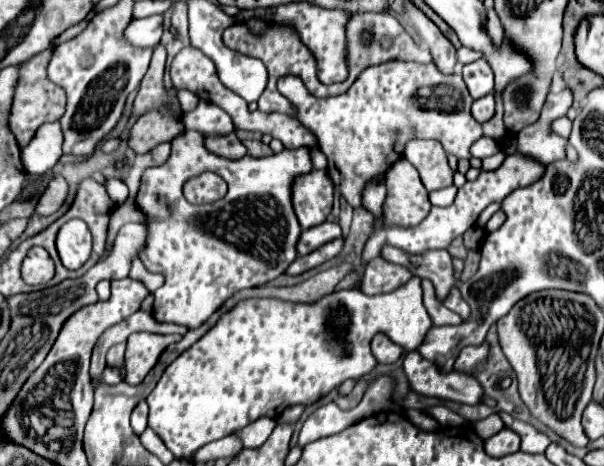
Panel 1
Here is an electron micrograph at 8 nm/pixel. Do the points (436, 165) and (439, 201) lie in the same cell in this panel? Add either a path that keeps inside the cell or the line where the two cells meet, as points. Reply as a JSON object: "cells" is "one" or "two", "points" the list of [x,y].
{"cells":"two","points":[[429,194],[432,193],[432,191],[438,191],[438,189],[445,189],[446,187],[451,187],[452,185],[454,185]]}

